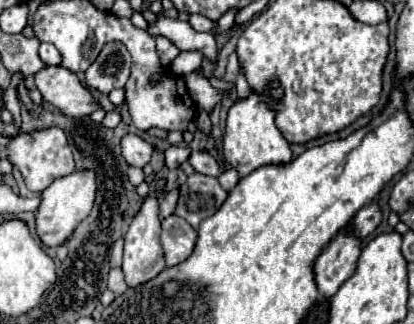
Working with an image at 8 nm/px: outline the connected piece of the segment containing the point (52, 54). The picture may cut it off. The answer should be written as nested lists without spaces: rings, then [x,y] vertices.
[[[41,43],[39,45],[39,57],[43,63],[47,65],[59,65],[61,59],[59,59],[59,51],[51,45],[51,43]]]

